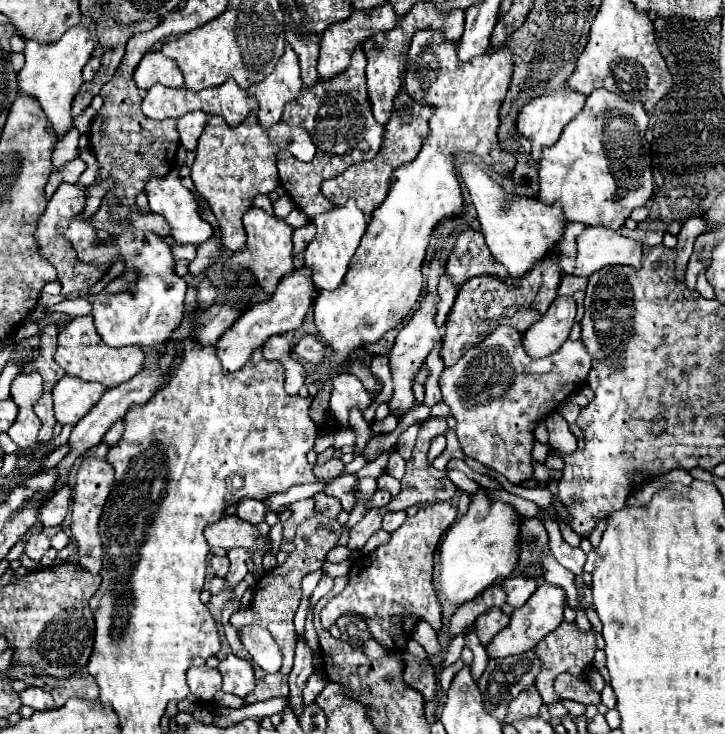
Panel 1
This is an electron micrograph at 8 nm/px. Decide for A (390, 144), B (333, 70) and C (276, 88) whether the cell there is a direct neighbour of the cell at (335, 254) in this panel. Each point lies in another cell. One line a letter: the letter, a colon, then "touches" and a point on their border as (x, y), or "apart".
A: touches (356, 204)
B: apart
C: apart

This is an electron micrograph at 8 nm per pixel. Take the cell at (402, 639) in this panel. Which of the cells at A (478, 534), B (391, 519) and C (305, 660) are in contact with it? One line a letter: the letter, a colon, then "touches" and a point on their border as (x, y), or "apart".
A: touches (434, 583)
B: touches (399, 526)
C: apart

